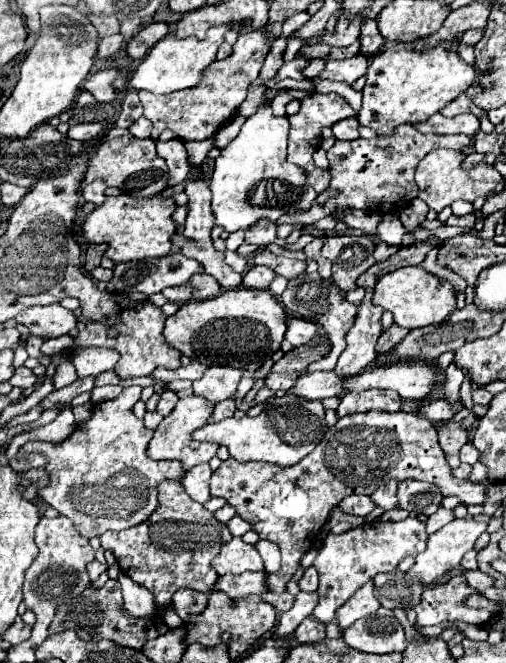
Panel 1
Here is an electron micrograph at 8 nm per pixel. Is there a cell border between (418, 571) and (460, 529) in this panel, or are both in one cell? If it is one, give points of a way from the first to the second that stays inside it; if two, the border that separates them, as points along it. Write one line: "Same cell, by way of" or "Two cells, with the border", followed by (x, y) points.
Same cell, by way of (434, 545)

